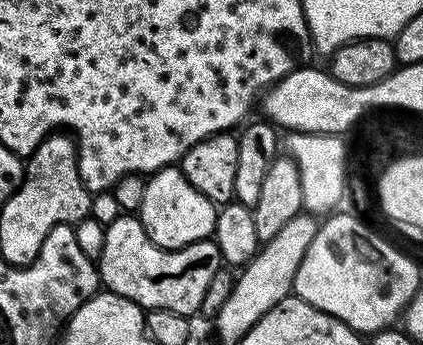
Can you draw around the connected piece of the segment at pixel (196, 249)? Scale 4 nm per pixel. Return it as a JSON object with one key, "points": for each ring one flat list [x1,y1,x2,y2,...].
{"points":[[129,213,118,216,105,227,99,256,99,279,104,290,127,297,146,312,170,311,174,315,189,317,192,311,200,308,222,263,220,249,212,238,201,239,177,251,167,251,152,243,140,218]]}

